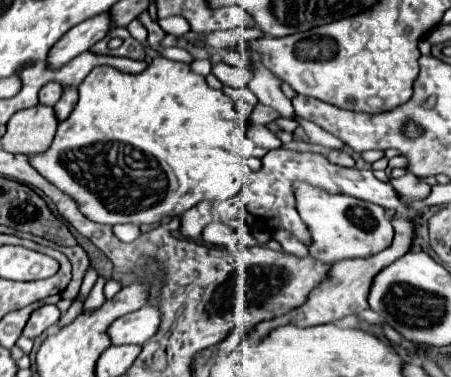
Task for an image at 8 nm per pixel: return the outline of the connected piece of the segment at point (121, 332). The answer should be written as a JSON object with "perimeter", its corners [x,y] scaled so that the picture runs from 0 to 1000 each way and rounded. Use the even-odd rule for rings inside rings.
{"perimeter":[[[322,812],[308,828],[290,828],[255,859],[246,859],[251,912],[322,912],[348,886],[357,854],[357,828],[344,812]]]}

